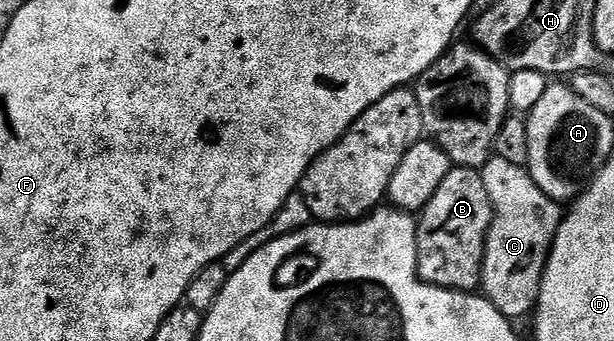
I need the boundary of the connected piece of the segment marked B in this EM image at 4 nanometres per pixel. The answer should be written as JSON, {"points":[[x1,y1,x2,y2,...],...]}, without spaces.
{"points":[[451,167,434,197,417,217,418,279,437,288,474,292,482,279,482,256,494,218,493,203,485,189,483,173,476,168]]}

